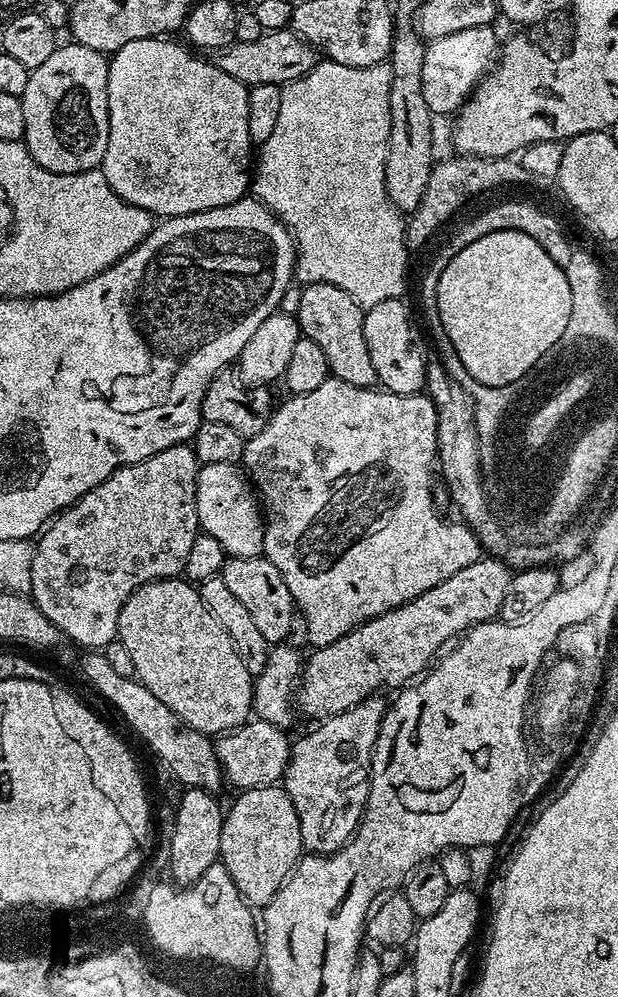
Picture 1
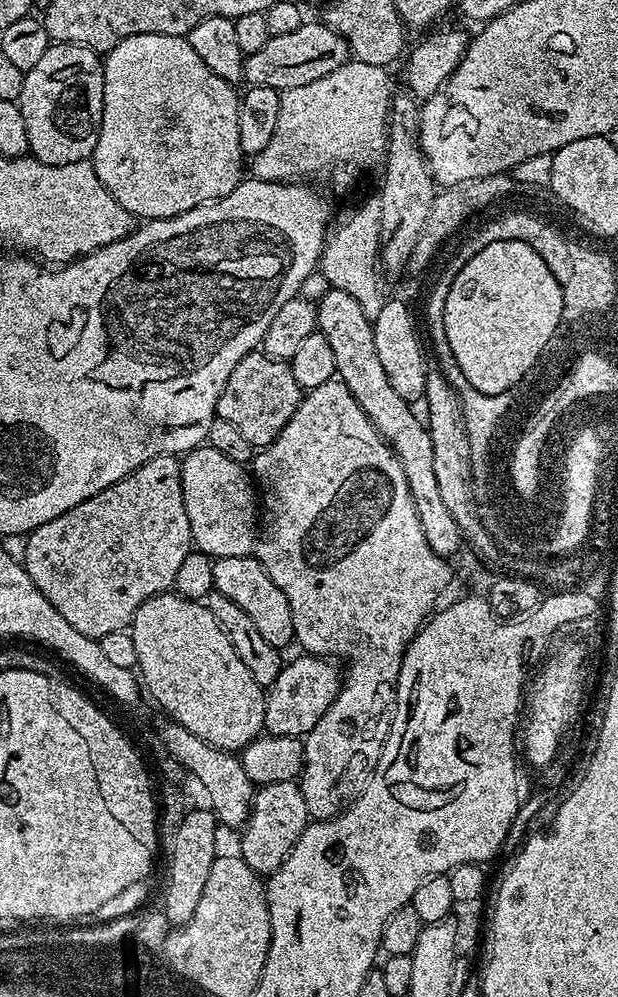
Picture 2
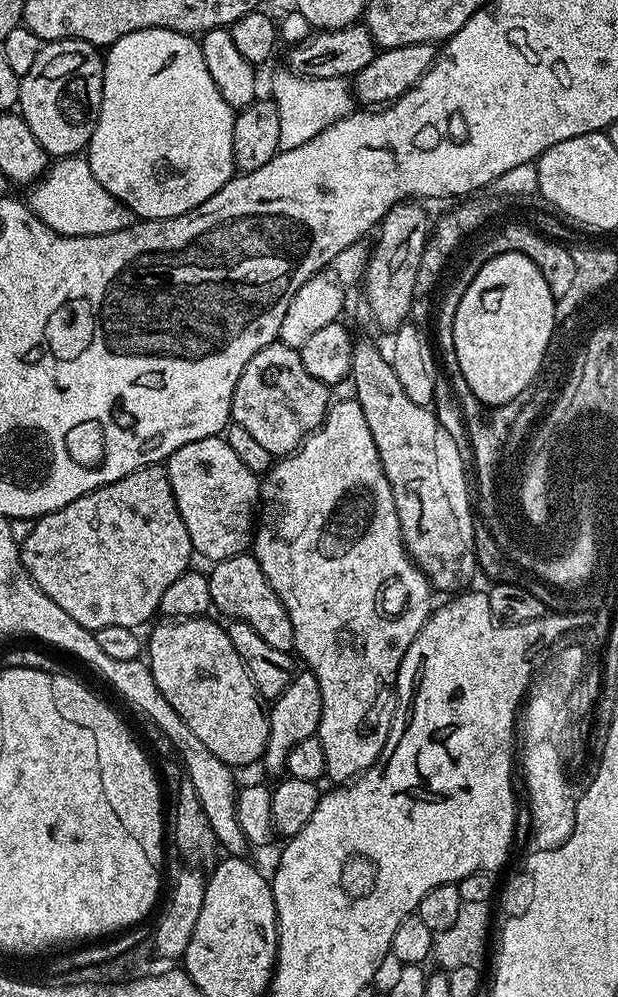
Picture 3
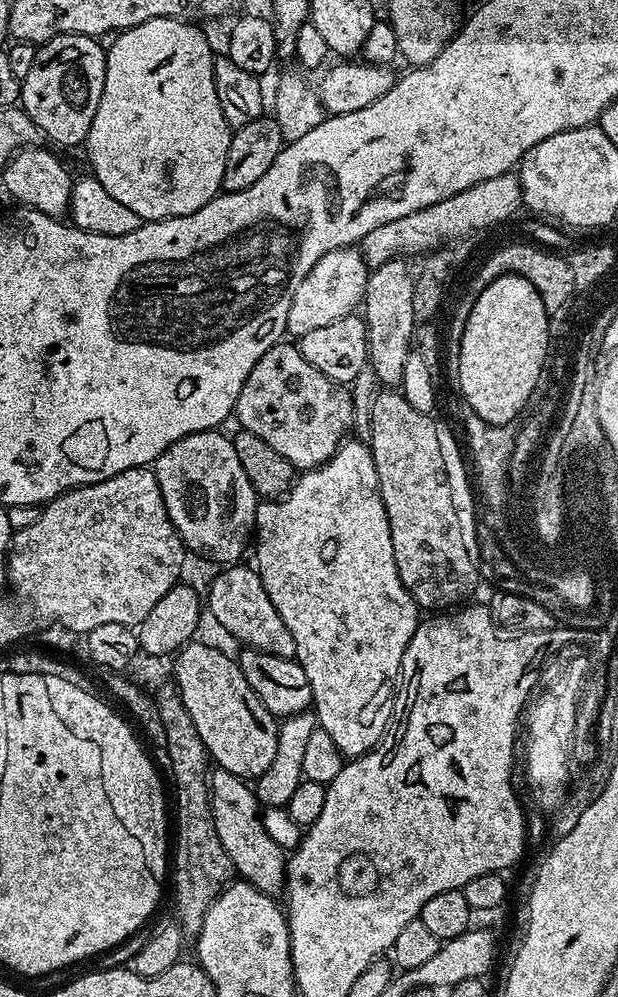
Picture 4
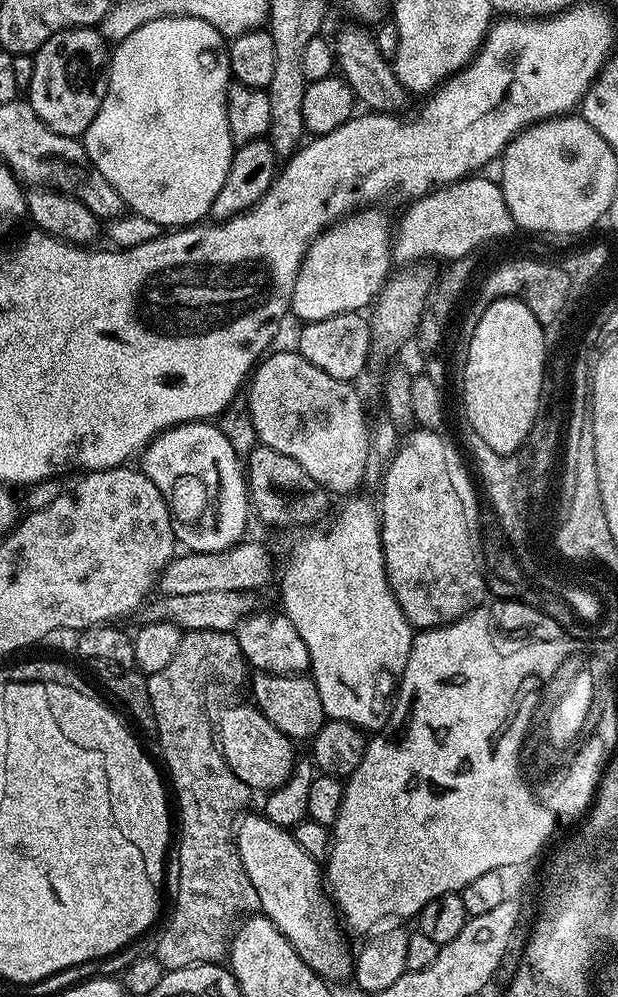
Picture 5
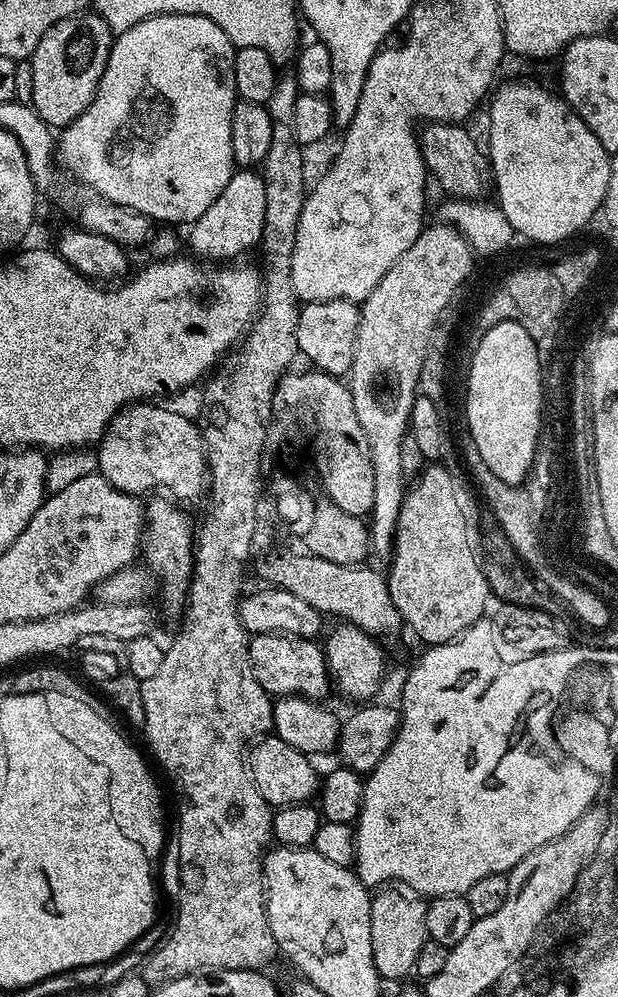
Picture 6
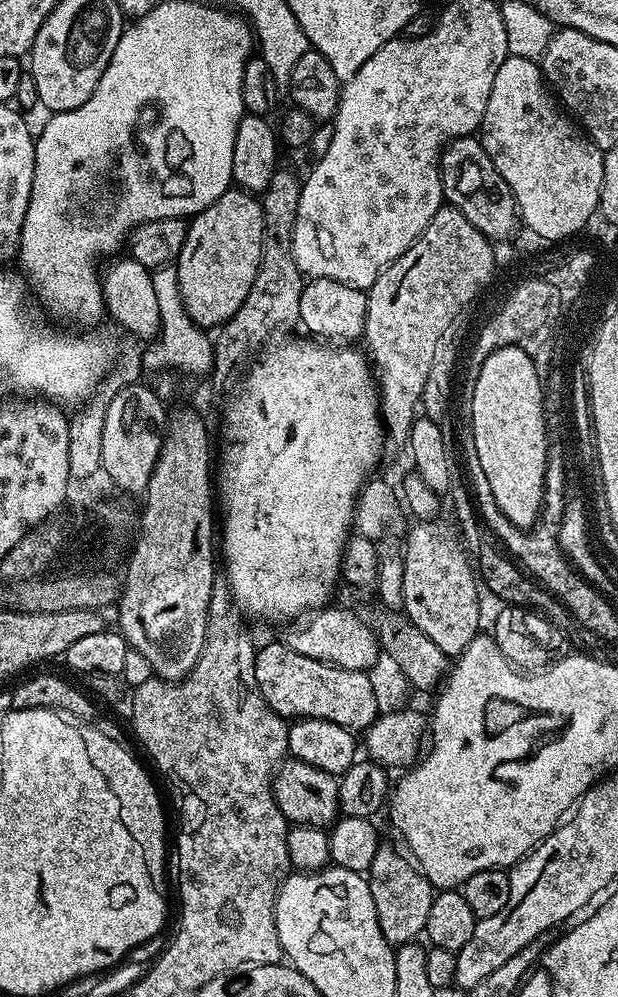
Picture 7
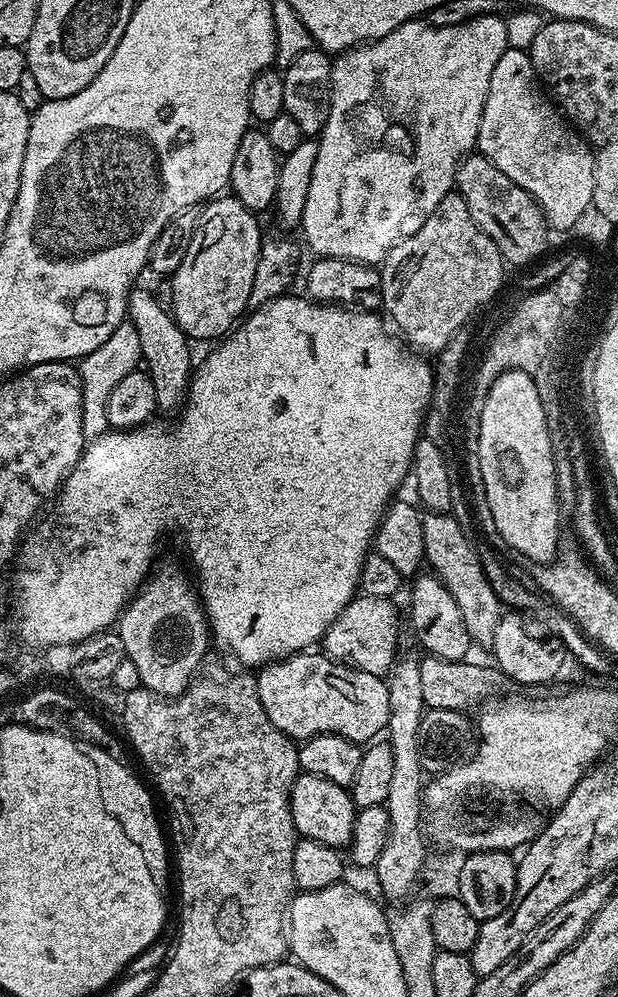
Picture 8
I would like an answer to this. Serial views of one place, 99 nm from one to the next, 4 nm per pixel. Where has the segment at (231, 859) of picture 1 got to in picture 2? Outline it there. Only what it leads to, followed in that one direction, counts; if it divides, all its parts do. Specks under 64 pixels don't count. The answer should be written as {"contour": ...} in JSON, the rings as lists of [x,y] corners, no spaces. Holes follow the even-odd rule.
{"contour":[[[296,780],[257,787],[256,797],[252,800],[252,813],[239,833],[238,854],[258,874],[271,874],[288,857],[309,823],[306,798],[302,798],[302,790]]]}

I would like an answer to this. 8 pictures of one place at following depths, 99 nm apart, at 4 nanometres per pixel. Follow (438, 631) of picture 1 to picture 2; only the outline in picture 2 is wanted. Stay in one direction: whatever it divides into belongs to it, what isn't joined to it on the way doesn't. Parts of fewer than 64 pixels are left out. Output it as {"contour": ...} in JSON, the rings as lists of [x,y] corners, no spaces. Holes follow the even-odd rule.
{"contour":[[[311,654],[299,655],[289,664],[287,661],[281,667],[278,678],[267,685],[264,698],[264,732],[267,735],[307,736],[314,726],[318,726],[318,718],[330,710],[330,702],[334,702],[338,694],[342,683],[341,669],[331,659]]]}

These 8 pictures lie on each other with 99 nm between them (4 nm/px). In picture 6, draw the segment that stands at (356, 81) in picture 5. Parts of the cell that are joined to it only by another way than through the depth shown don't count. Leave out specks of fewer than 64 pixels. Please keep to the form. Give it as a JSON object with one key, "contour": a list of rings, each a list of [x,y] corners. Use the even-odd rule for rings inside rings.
{"contour":[[[429,121],[421,127],[418,139],[420,141],[420,153],[424,155],[424,164],[428,167],[431,179],[436,180],[442,187],[448,191],[447,195],[452,198],[462,200],[475,200],[483,197],[484,191],[489,191],[490,180],[486,173],[489,171],[490,165],[487,155],[476,145],[476,140],[471,134],[464,129],[463,125],[449,121]]]}

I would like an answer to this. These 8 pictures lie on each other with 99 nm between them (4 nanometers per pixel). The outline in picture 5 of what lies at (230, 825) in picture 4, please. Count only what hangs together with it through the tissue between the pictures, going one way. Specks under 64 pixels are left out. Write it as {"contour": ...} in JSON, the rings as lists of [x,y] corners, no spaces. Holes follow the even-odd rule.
{"contour":[[[244,814],[239,817],[234,829],[236,842],[236,853],[240,856],[242,866],[246,870],[246,878],[250,878],[254,890],[258,890],[259,911],[267,916],[274,926],[278,926],[281,934],[298,950],[298,954],[318,975],[324,977],[325,981],[344,980],[353,975],[354,956],[348,953],[348,944],[344,941],[345,929],[326,895],[326,880],[322,875],[321,865],[292,836],[291,831],[286,828],[274,826],[263,814],[248,816]]]}

